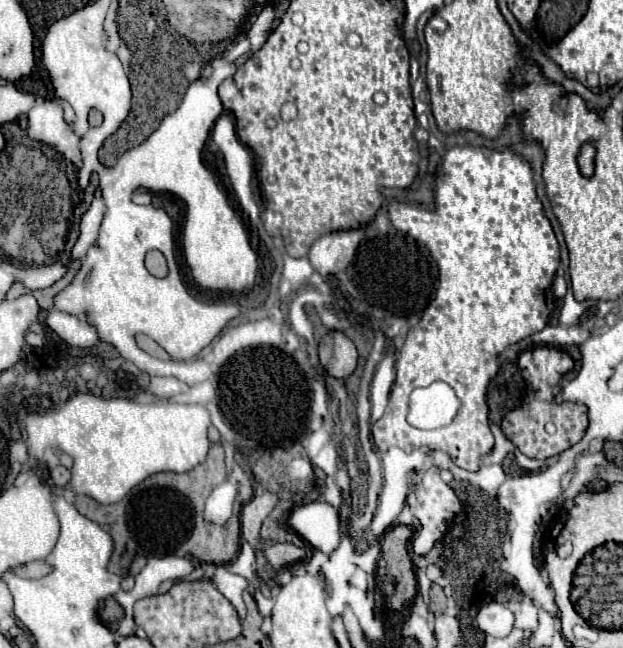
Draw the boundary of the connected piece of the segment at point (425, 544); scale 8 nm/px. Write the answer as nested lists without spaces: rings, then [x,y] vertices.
[[[429,468],[419,484],[417,506],[413,516],[419,520],[421,529],[412,541],[414,553],[424,556],[445,534],[445,522],[453,520],[461,512],[461,504],[455,492],[441,480],[439,468]]]

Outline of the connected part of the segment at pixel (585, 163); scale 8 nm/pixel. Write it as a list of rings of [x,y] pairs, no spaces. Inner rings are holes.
[[[585,142],[581,146],[577,164],[579,164],[579,170],[583,176],[587,176],[587,178],[593,176],[593,170],[595,170],[595,144],[593,142]]]

